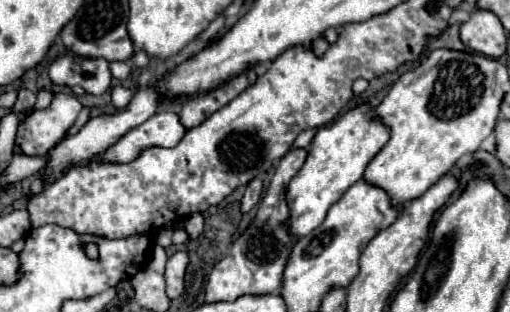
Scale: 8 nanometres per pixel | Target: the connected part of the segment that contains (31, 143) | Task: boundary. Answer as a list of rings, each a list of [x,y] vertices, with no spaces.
[[[55,92],[47,110],[33,110],[19,126],[17,144],[27,156],[47,154],[73,126],[81,104],[73,94]]]

